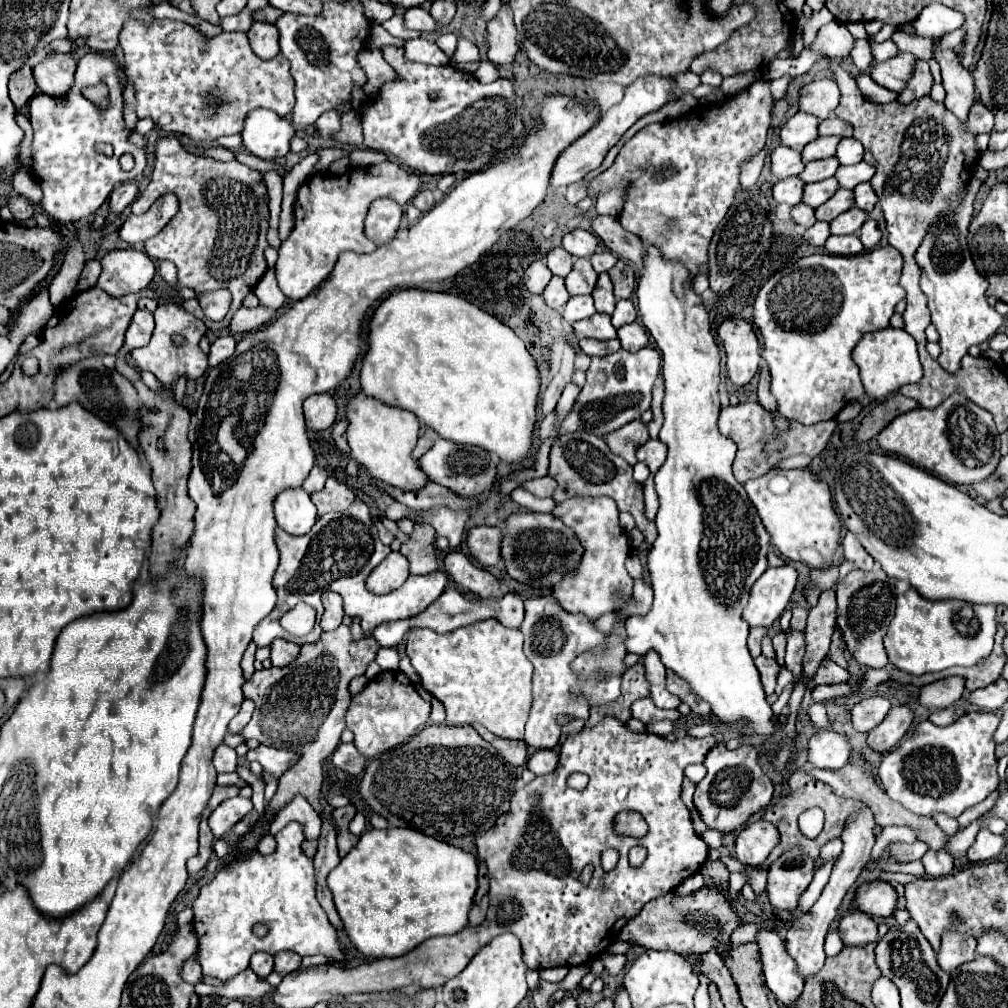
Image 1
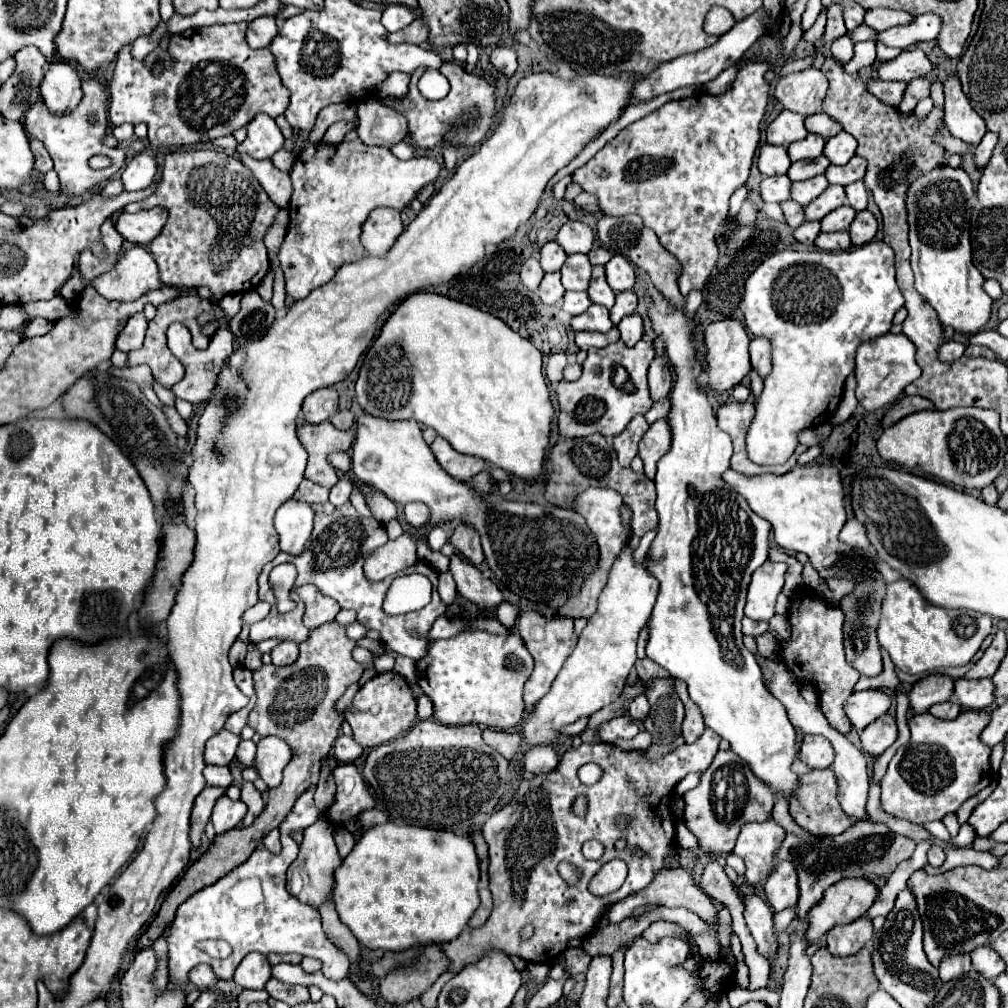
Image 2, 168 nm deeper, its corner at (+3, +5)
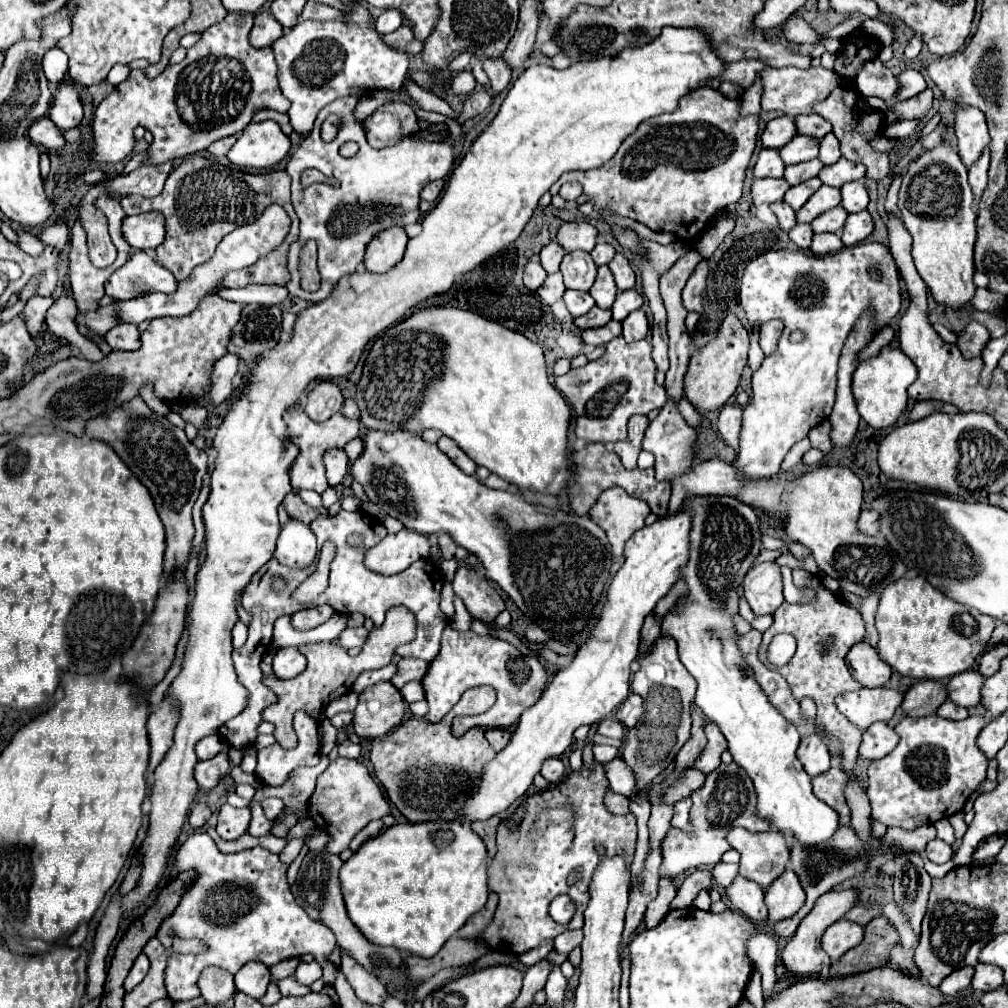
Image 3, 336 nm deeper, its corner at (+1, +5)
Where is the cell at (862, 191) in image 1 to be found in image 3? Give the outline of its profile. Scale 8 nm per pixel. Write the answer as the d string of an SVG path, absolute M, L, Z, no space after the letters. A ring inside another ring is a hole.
M855 181L855 183L845 183L841 187L841 207L847 211L847 213L859 213L867 207L869 203L869 197L867 197L867 189L863 185L863 181Z

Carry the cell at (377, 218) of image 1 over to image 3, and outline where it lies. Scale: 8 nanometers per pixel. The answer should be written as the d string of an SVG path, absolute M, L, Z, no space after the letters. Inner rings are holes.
M389 227L381 233L377 233L365 253L365 269L373 273L385 273L393 265L397 265L405 253L407 245L407 233L403 227Z

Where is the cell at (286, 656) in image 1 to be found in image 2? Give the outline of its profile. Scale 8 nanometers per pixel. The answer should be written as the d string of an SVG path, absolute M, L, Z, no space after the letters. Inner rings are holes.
M283 641L283 643L279 643L279 645L271 651L271 659L273 659L273 663L275 663L277 667L291 665L291 663L297 661L297 657L299 657L299 647L297 647L297 643L293 643L293 641Z

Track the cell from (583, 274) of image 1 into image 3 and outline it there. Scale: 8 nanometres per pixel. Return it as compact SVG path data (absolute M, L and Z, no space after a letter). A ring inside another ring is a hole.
M571 251L561 261L561 273L567 289L589 291L597 275L597 265L587 251Z

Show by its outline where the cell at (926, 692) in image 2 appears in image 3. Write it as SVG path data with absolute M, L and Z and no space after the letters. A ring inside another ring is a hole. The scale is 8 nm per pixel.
M923 679L917 681L905 693L901 709L909 717L925 717L925 715L933 715L945 699L947 699L947 687L941 681Z

